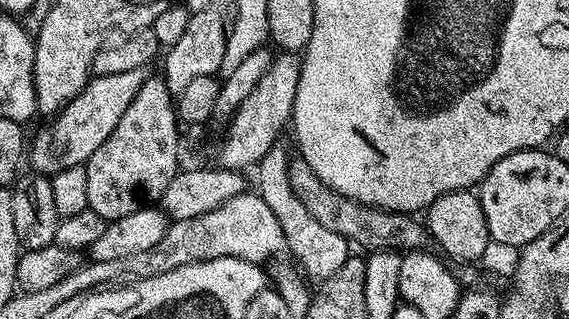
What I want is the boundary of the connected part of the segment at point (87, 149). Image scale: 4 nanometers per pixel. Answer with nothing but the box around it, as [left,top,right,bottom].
[27,68,147,176]

